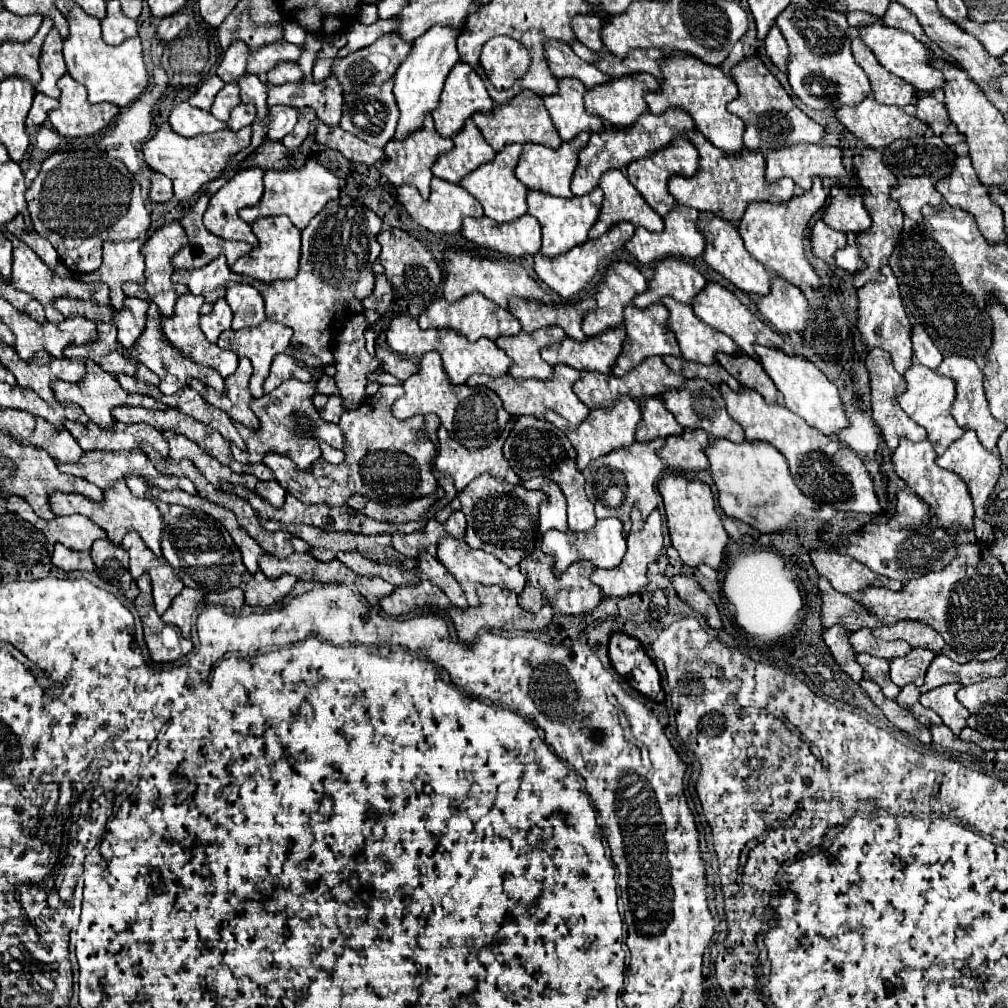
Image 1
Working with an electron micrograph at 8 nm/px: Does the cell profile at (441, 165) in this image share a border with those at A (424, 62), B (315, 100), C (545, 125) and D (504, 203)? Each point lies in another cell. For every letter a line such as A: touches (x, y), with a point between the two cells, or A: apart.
A: apart
B: apart
C: touches (483, 135)
D: touches (477, 167)

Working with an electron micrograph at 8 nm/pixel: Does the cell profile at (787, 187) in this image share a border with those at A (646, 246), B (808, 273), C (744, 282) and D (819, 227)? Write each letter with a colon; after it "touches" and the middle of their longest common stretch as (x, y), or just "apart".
A: touches (687, 206)
B: touches (765, 202)
C: touches (717, 216)
D: apart

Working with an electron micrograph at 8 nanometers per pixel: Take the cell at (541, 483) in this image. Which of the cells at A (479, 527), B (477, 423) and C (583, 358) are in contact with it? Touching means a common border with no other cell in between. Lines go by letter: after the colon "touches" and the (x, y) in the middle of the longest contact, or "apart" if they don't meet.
A: touches (538, 513)
B: apart
C: apart

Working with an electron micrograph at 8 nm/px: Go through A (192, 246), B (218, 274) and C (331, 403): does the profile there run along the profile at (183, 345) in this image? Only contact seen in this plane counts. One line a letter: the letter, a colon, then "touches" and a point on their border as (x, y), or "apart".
A: apart
B: touches (201, 296)
C: apart

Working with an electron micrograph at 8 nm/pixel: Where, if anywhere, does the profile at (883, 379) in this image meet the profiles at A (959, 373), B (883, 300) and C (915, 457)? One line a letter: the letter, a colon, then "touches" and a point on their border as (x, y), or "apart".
A: apart
B: touches (890, 357)
C: touches (909, 440)

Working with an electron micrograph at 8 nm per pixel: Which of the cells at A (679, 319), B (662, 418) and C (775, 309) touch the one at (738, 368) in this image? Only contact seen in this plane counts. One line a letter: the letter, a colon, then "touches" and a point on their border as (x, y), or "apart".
A: touches (726, 354)
B: apart
C: apart

